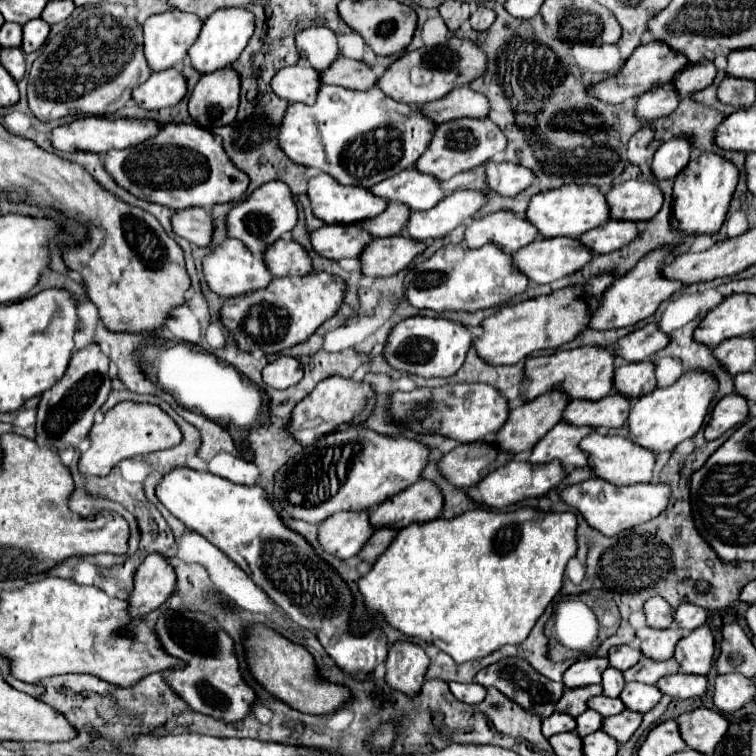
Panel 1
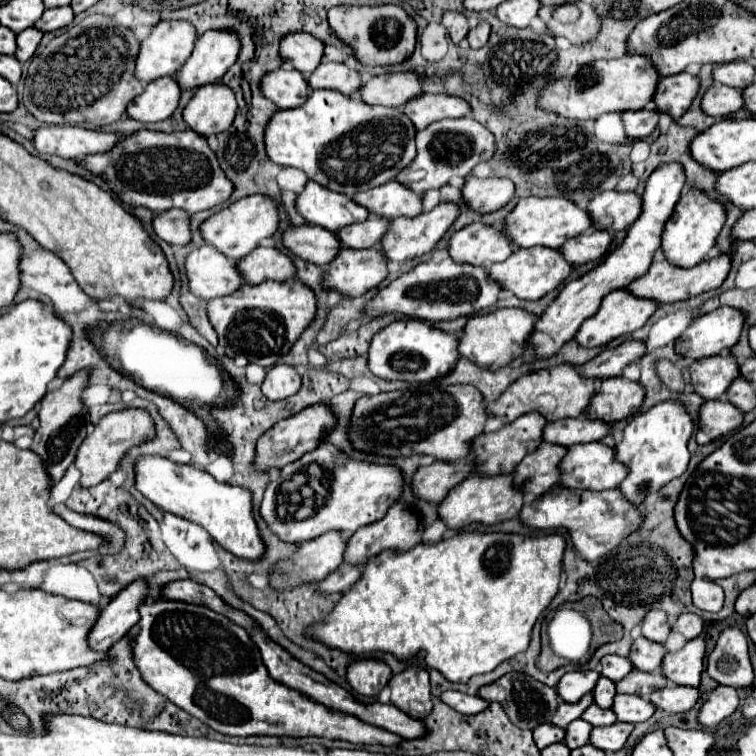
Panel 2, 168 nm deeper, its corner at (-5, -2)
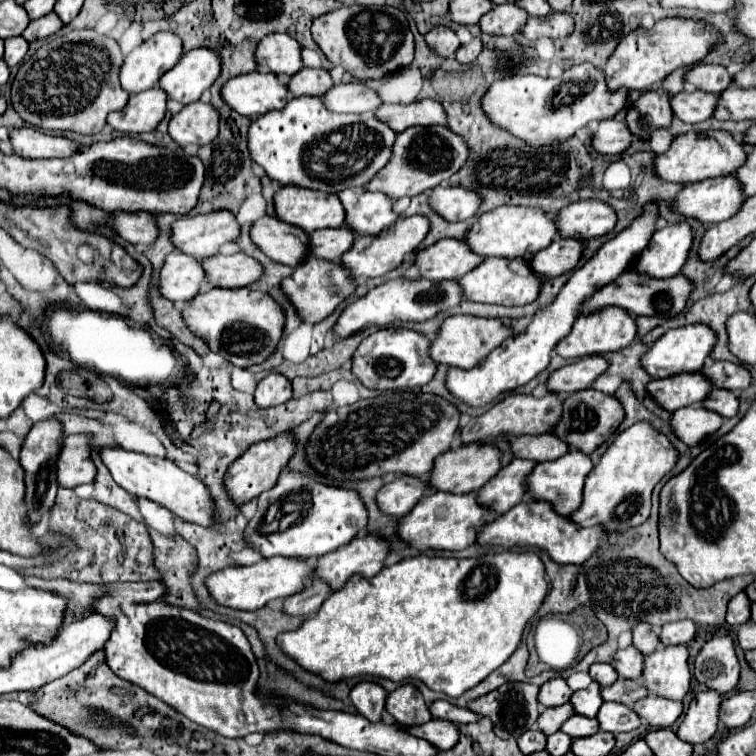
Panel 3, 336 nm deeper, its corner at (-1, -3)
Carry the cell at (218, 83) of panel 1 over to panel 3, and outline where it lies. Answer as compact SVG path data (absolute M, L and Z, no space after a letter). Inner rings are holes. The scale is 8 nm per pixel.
M198 101L198 103L188 103L178 111L168 125L170 137L180 145L186 147L190 143L196 145L206 145L218 137L218 127L220 127L220 115L210 103Z

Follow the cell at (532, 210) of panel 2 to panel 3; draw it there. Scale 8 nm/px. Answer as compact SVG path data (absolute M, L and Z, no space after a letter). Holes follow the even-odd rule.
M498 207L488 213L484 213L472 229L466 233L464 241L470 245L470 249L484 257L530 257L534 251L540 251L542 247L548 247L550 241L558 235L558 229L554 227L554 217L550 217L544 211L538 211L536 207Z

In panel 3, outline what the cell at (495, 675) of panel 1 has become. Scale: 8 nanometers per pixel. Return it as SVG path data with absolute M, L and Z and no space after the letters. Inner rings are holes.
M504 683L498 689L474 699L468 703L468 709L472 709L478 715L488 715L494 723L494 731L498 737L508 739L514 737L518 739L522 733L526 733L528 729L532 729L536 725L536 719L540 715L540 707L538 707L538 687L536 685L528 685L528 683Z

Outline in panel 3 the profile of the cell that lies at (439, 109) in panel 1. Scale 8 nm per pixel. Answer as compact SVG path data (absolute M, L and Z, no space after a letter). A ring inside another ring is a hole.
M422 99L422 101L408 103L408 105L386 103L378 107L376 117L388 123L396 133L402 133L404 129L414 127L414 125L430 127L430 125L446 123L446 111L442 103L438 103L436 99Z

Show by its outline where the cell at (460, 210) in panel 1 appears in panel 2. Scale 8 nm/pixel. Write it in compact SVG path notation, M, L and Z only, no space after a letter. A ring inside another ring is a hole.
M438 204L434 210L430 212L422 212L414 218L394 218L390 222L390 228L388 232L380 238L380 244L378 248L382 250L384 258L390 262L404 262L404 260L410 260L410 258L420 258L422 254L428 254L436 242L446 234L446 230L452 226L452 222L458 218L460 214L460 208L456 204Z

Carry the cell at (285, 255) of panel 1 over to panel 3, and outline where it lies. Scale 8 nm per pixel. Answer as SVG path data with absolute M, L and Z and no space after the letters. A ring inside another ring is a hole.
M242 251L234 255L214 255L202 261L202 267L208 273L212 287L226 287L226 289L254 285L264 273L262 263Z

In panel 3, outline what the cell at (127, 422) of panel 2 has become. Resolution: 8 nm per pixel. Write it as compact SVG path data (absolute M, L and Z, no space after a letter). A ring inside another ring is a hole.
M68 435L58 459L58 483L70 489L84 483L94 483L96 467L90 455L90 435Z

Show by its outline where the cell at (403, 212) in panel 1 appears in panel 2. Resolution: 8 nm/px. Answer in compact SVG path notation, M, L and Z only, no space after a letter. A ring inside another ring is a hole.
M368 216L364 222L344 226L336 234L338 234L342 248L362 250L362 248L372 248L374 244L378 244L378 238L386 232L388 224L390 222L382 222L382 218L370 218Z

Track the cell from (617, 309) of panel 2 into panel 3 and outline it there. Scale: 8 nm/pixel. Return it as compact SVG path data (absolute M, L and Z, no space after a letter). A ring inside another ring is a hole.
M606 307L606 311L598 311L598 315L580 315L572 327L572 331L556 345L556 353L566 359L586 357L586 355L602 355L610 351L618 351L628 347L636 337L634 317L626 315L622 307Z

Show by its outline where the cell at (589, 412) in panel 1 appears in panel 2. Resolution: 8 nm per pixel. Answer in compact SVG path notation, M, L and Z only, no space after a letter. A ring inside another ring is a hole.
M564 418L562 422L552 422L544 426L542 440L548 444L558 446L574 446L574 444L588 444L598 442L602 436L606 436L610 430L610 424L598 422L598 420L586 420L580 418Z

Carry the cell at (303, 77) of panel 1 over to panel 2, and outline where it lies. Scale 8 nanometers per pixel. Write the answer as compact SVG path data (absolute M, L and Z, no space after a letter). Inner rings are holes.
M278 68L262 76L260 80L260 92L264 98L274 102L278 108L298 108L302 102L306 102L310 94L310 86L298 70L286 70Z

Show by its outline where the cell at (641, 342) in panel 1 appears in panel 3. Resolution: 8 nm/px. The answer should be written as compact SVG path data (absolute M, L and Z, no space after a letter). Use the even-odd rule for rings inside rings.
M600 355L584 357L576 363L570 363L554 371L552 377L548 379L548 391L570 393L578 389L588 389L604 371L606 371L606 359L602 359Z

